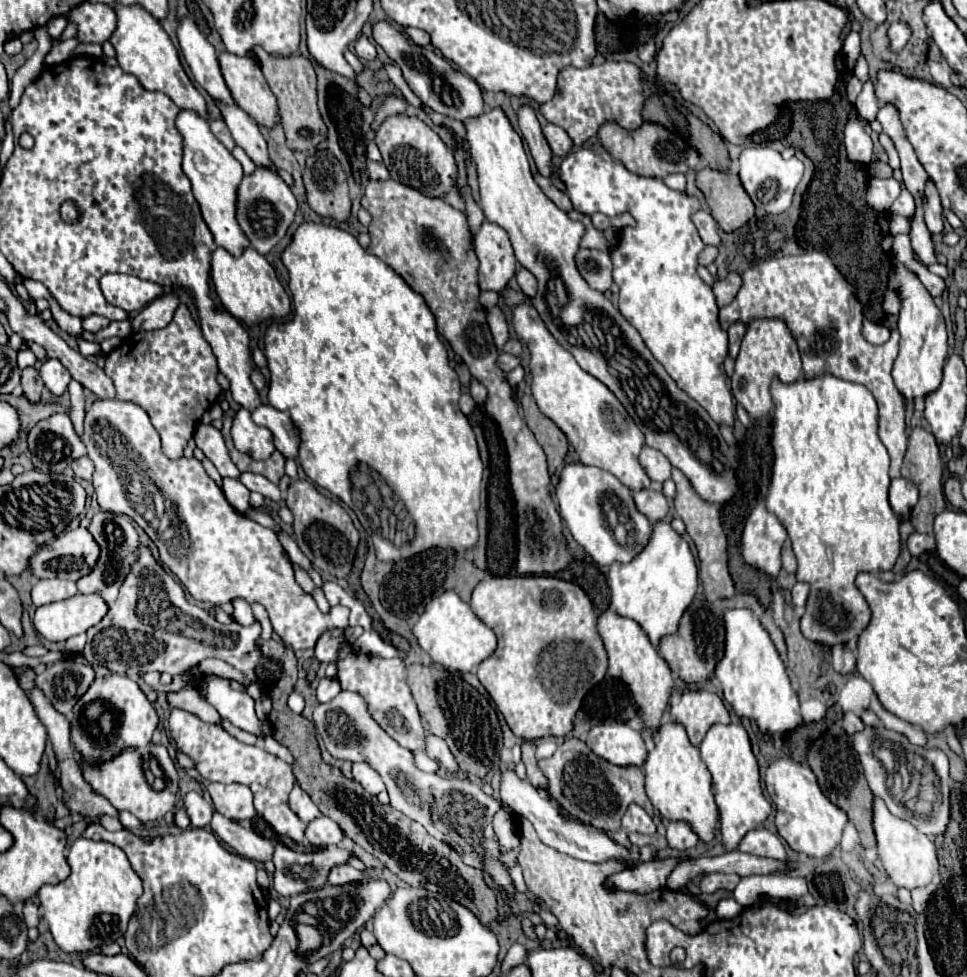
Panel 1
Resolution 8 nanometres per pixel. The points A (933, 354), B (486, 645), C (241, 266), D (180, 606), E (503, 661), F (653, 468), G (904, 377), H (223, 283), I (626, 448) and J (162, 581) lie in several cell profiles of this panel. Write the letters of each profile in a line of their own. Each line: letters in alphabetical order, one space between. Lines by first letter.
A G
B
C H
D J
E
F
I

